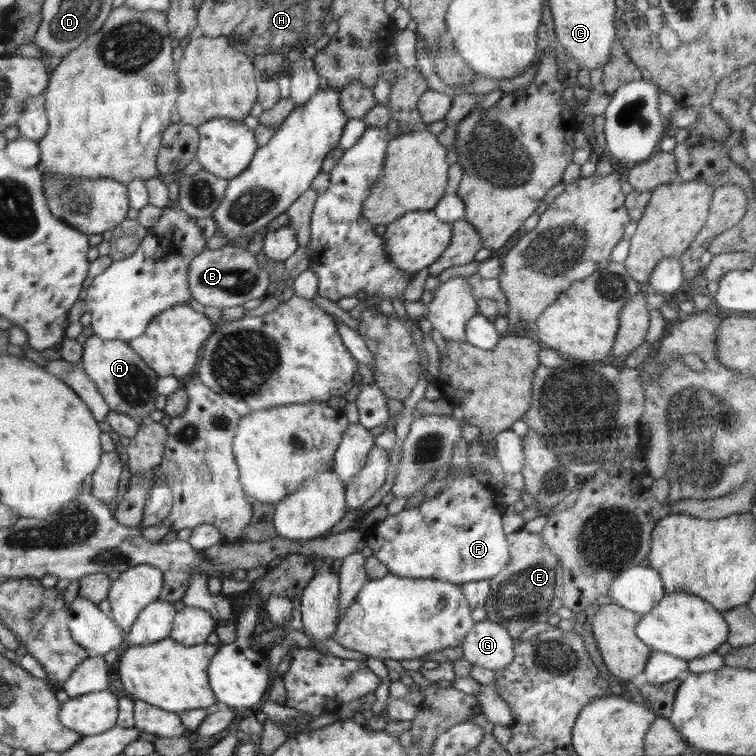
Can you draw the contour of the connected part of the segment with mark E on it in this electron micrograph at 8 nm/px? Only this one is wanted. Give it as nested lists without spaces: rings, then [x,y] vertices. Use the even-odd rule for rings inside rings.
[[[520,529],[507,535],[510,562],[489,579],[490,590],[484,608],[487,619],[504,626],[517,640],[522,632],[536,622],[545,622],[562,606],[563,568],[558,557],[547,547],[540,533]]]

